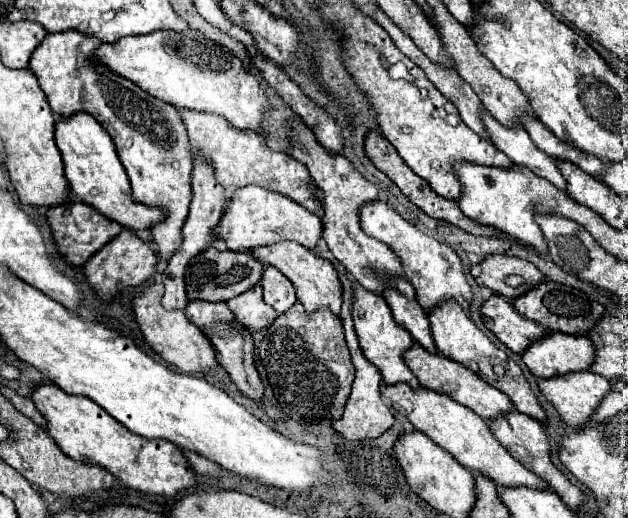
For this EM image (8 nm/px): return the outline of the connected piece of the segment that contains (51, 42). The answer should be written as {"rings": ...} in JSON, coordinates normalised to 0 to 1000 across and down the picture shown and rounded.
{"rings":[[[121,58],[76,66],[61,97],[54,97],[48,135],[57,143],[64,170],[73,178],[80,208],[89,220],[111,228],[124,216],[137,216],[178,263],[188,305],[204,332],[213,386],[236,398],[255,398],[268,409],[268,425],[245,436],[239,448],[239,459],[252,475],[252,494],[268,502],[274,483],[287,475],[287,436],[293,436],[306,382],[299,263],[293,259],[293,239],[287,236],[280,208],[232,181],[210,154],[172,135],[153,116],[156,89],[156,73],[134,73],[131,66],[121,66]]]}

